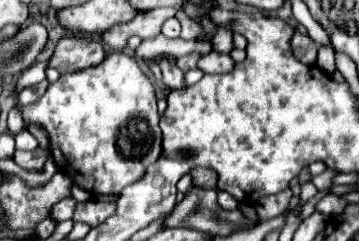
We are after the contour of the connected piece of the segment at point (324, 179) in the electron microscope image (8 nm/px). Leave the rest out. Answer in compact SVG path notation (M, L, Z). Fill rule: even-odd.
M327 168L320 175L313 177L312 182L316 186L318 191L329 189L333 186L332 179L336 174L337 174L336 170Z

